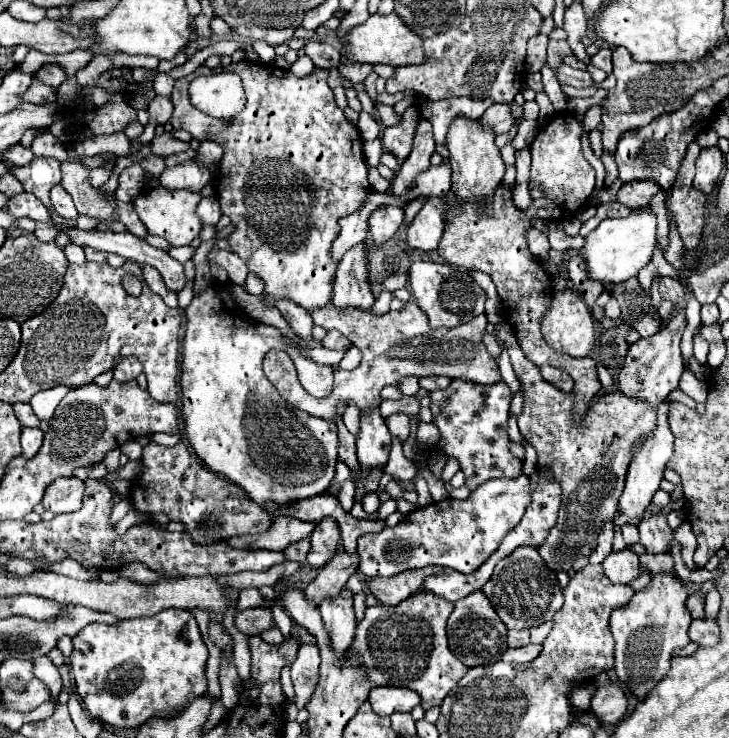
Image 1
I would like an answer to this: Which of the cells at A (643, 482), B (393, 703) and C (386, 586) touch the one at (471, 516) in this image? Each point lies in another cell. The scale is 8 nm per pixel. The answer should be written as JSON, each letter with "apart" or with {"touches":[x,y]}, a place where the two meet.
{"A":"apart","B":"apart","C":{"touches":[406,570]}}

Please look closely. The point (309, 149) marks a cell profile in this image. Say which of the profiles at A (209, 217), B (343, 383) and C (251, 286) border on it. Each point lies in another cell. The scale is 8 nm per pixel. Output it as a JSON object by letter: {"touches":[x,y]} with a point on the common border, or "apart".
{"A":{"touches":[219,204]},"B":{"touches":[319,306]},"C":{"touches":[260,279]}}

